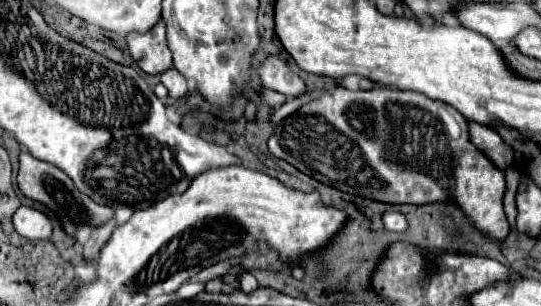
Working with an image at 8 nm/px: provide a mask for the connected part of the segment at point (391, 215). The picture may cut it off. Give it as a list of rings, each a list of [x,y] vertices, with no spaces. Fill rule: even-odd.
[[[395,209],[385,211],[385,213],[381,215],[381,221],[383,221],[385,229],[389,229],[389,231],[397,231],[397,233],[407,231],[407,227],[409,227],[407,217],[405,217],[401,211],[395,211]]]

